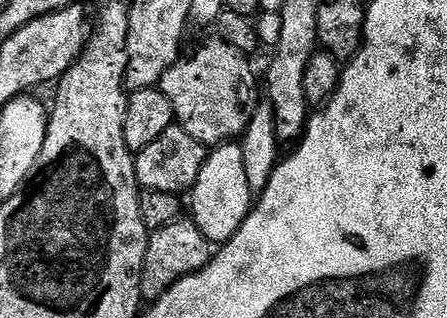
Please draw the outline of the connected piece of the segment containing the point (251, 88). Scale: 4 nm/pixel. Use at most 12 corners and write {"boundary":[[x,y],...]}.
{"boundary":[[213,37],[159,84],[206,149],[240,140],[259,106],[247,55]]}

